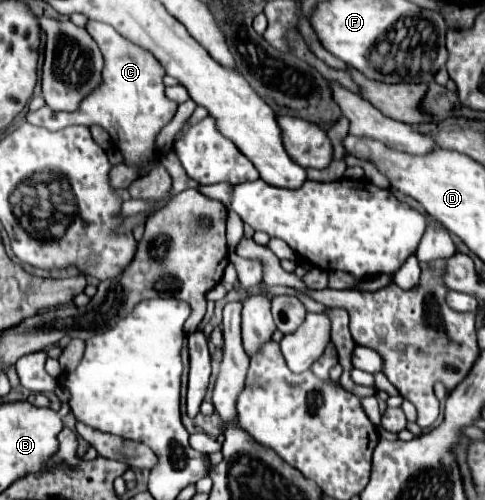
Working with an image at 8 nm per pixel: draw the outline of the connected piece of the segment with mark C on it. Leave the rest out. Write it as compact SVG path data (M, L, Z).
M89 22L87 32L95 38L105 58L101 86L97 86L97 90L89 94L89 98L83 98L81 106L75 112L53 112L49 106L43 106L37 112L29 112L27 122L49 130L61 130L81 122L99 124L109 132L117 150L123 154L123 162L127 166L137 166L137 174L139 178L143 178L145 174L149 174L149 170L153 170L153 166L159 164L159 158L155 158L155 138L177 112L177 102L165 96L165 70L151 52L129 42L107 24Z

